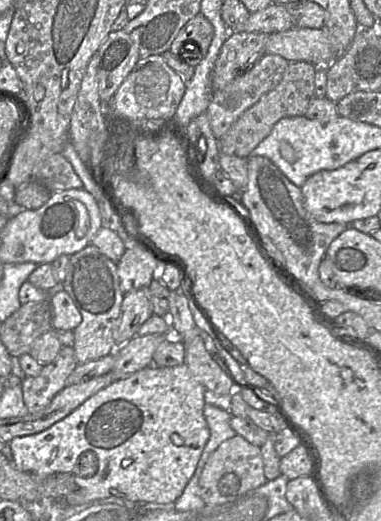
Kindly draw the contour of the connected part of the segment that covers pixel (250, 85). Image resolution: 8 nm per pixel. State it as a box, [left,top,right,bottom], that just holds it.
[207,54,289,139]

